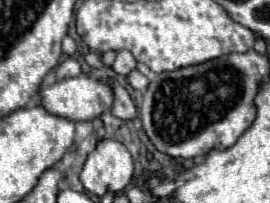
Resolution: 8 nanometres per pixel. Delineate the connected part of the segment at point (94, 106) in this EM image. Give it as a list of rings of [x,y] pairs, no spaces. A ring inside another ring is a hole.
[[[72,77],[38,89],[40,105],[68,121],[92,121],[112,107],[114,93],[108,83],[94,77]]]

